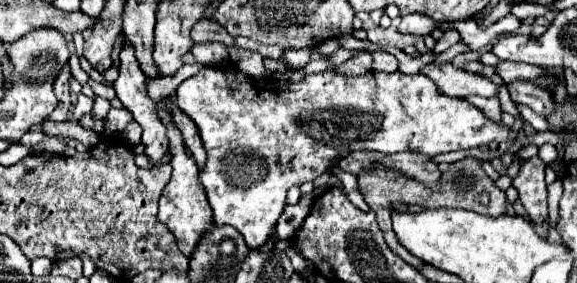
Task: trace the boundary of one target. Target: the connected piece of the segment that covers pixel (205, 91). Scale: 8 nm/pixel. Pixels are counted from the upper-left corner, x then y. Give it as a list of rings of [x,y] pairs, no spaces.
[[[206,67],[198,75],[188,77],[176,89],[178,107],[196,123],[208,161],[200,171],[200,183],[206,189],[208,203],[214,211],[216,225],[232,225],[238,229],[250,249],[262,247],[268,231],[276,225],[286,205],[286,193],[292,185],[314,181],[326,171],[326,165],[336,163],[346,153],[370,149],[382,153],[414,151],[424,155],[438,155],[458,149],[474,149],[480,145],[508,141],[512,127],[490,121],[482,109],[460,97],[448,97],[438,91],[436,83],[422,73],[404,75],[368,71],[360,77],[336,75],[332,71],[306,75],[300,83],[288,89],[278,89],[276,83],[266,83],[260,91],[260,79],[246,77],[236,69]]]

